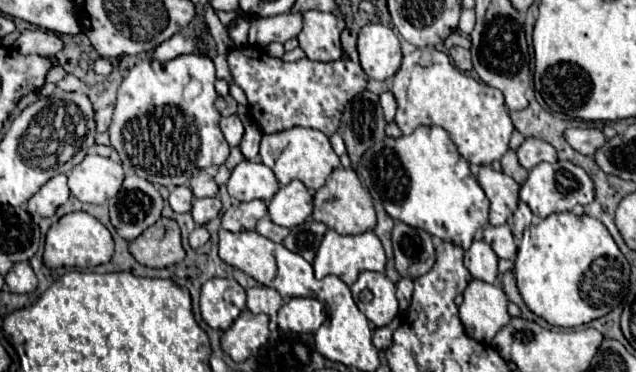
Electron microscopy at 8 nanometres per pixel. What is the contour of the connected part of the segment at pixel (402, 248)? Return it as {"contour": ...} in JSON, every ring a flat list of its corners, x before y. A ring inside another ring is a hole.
{"contour":[[396,222,392,228,392,246,396,270,404,278,418,278,434,266,436,254,428,232,412,228,404,222]]}

